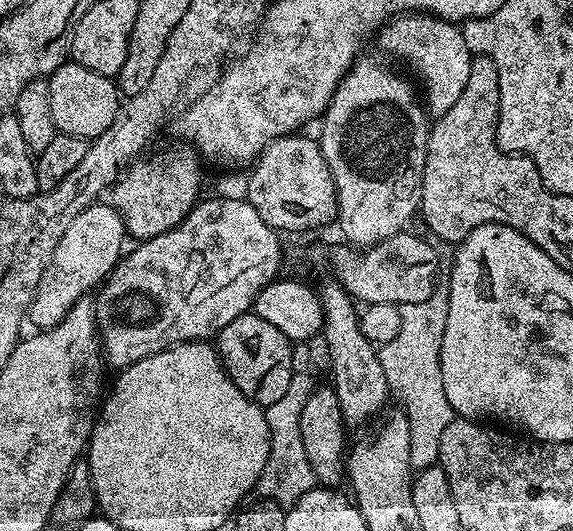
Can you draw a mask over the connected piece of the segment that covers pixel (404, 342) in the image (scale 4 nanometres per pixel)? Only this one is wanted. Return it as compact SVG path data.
M444 288L434 289L433 294L423 303L407 303L399 308L399 335L386 345L377 349L377 358L383 367L383 375L387 375L387 383L394 398L401 400L400 408L409 420L409 468L416 471L438 464L439 439L443 431L455 419L451 403L447 403L447 391L443 391L443 371L441 370L441 344L443 343L443 327L447 319L449 295Z

